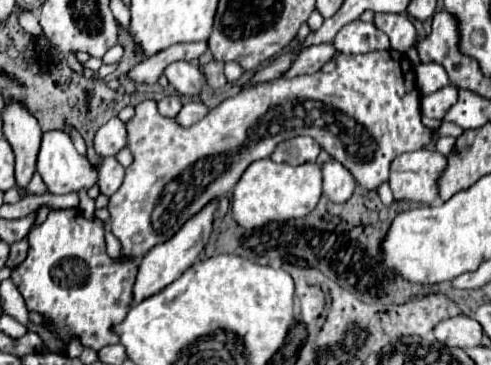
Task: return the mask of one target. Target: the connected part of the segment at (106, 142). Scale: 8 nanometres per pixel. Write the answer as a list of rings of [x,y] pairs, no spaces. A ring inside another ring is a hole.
[[[111,118],[105,126],[101,126],[95,134],[93,146],[99,156],[115,156],[127,142],[125,122],[119,118]]]

